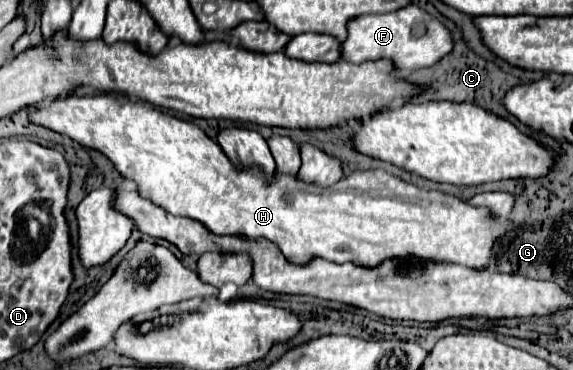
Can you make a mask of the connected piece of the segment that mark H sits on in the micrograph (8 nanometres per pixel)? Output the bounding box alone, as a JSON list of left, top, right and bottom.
[30,94,512,270]

